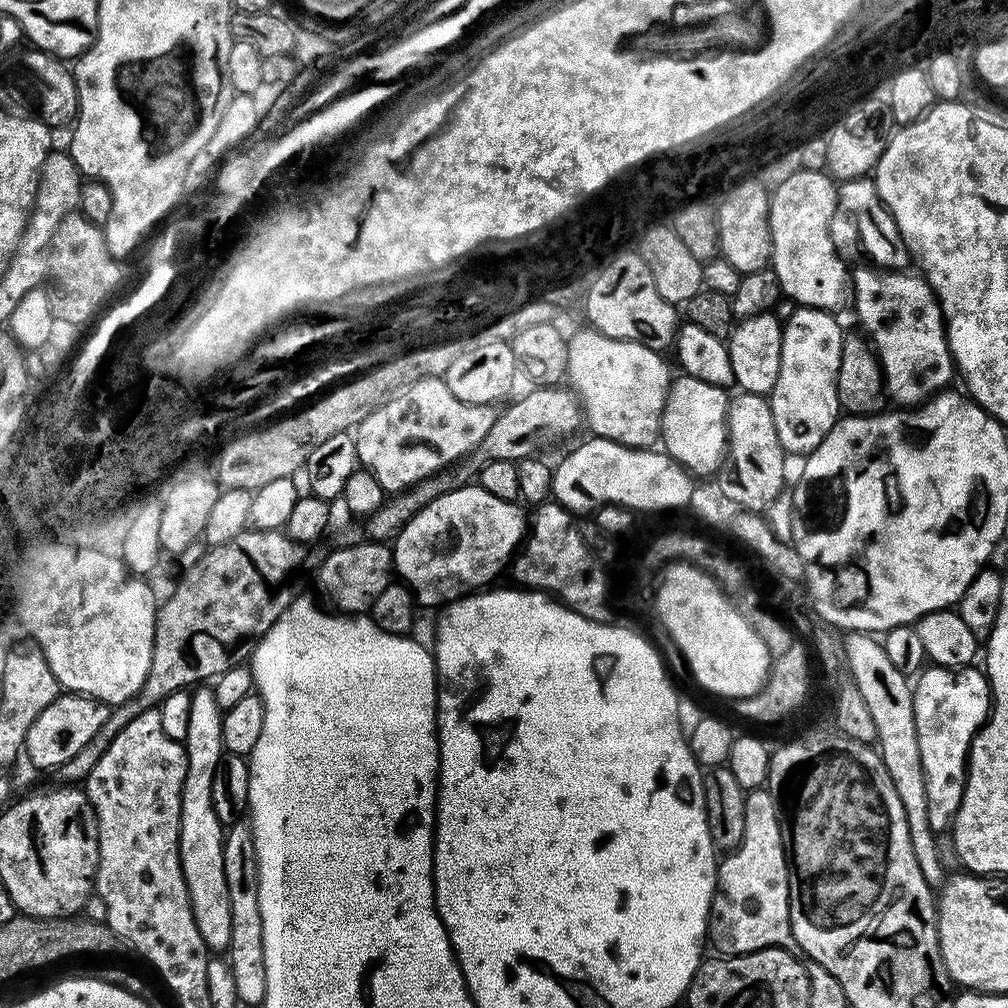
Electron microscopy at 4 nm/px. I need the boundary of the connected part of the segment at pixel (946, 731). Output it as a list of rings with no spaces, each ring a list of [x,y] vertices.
[[[928,666],[914,680],[914,726],[918,730],[918,754],[922,758],[930,826],[934,830],[947,829],[956,819],[956,811],[964,797],[972,741],[976,739],[976,733],[985,727],[993,707],[992,685],[987,675],[977,668]]]

